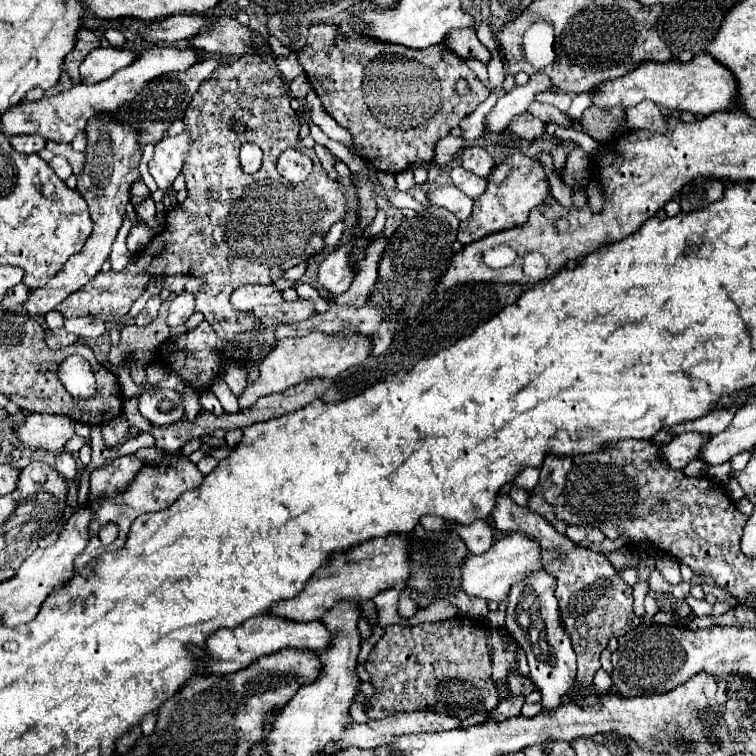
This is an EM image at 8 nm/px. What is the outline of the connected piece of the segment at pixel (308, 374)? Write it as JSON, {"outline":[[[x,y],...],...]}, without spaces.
{"outline":[[[308,333],[304,337],[280,339],[278,345],[268,353],[268,357],[258,363],[258,379],[256,381],[248,379],[246,389],[238,397],[240,409],[252,407],[260,397],[286,391],[288,387],[298,385],[300,381],[332,379],[338,373],[346,371],[348,367],[364,363],[370,347],[372,347],[372,337],[366,335],[342,337],[342,335],[326,335],[326,333]]]}

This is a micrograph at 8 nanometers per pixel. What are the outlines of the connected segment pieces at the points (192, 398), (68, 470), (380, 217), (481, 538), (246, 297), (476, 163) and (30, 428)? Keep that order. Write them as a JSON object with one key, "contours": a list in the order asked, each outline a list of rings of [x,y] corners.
{"contours":[[[[188,387],[184,389],[184,413],[186,413],[186,419],[190,419],[190,421],[192,421],[192,417],[196,417],[200,413],[198,395],[196,393],[188,393]]],[[[60,453],[56,455],[56,461],[54,461],[54,467],[56,471],[66,477],[66,479],[74,479],[77,476],[78,468],[74,457],[70,453]]],[[[378,209],[372,221],[372,225],[368,227],[368,233],[366,233],[366,237],[370,237],[370,235],[378,235],[379,233],[382,233],[385,223],[386,223],[386,213],[383,209]]],[[[482,519],[470,525],[458,525],[458,533],[464,537],[472,555],[482,555],[492,545],[492,527]]],[[[242,285],[232,293],[232,305],[242,311],[252,311],[260,305],[282,303],[282,291],[274,285]]],[[[466,147],[462,151],[462,167],[480,177],[488,177],[492,173],[494,165],[496,165],[494,159],[482,147]]],[[[30,413],[22,425],[16,425],[18,439],[30,449],[62,451],[74,435],[74,421],[64,415]]]]}

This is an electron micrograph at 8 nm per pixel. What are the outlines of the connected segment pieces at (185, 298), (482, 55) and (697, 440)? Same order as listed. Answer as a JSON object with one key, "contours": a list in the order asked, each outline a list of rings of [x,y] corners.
{"contours":[[[[180,293],[168,309],[168,327],[178,327],[188,321],[188,317],[194,313],[194,293]]],[[[452,29],[448,37],[444,37],[442,45],[460,59],[478,59],[482,63],[490,61],[490,51],[478,41],[474,29]]],[[[682,433],[674,437],[670,443],[660,447],[660,457],[672,467],[672,469],[684,469],[692,459],[698,457],[700,445],[704,445],[708,437],[700,433]]]]}

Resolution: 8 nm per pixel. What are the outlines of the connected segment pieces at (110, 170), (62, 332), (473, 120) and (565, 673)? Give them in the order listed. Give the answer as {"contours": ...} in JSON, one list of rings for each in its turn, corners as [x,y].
{"contours":[[[[98,113],[96,117],[88,119],[86,125],[86,161],[82,173],[76,175],[78,179],[78,193],[84,197],[90,209],[90,217],[94,221],[94,229],[82,247],[80,253],[72,255],[64,267],[44,285],[34,291],[30,291],[28,299],[24,301],[24,307],[30,317],[44,317],[48,311],[54,311],[58,303],[62,303],[68,295],[72,295],[76,289],[86,285],[96,273],[100,273],[104,261],[110,257],[112,243],[118,235],[118,229],[122,225],[122,219],[126,215],[126,205],[130,203],[132,195],[130,189],[136,181],[140,181],[138,163],[142,157],[142,147],[138,141],[138,129],[114,119],[110,113]]],[[[64,328],[56,330],[46,329],[44,335],[46,335],[46,337],[44,337],[46,345],[52,350],[58,350],[77,342],[77,337],[68,333]]],[[[503,89],[490,93],[490,97],[488,97],[484,103],[480,103],[468,117],[464,117],[464,119],[460,121],[460,129],[462,129],[462,135],[460,135],[460,137],[462,137],[462,139],[476,141],[476,139],[480,139],[480,137],[484,135],[484,117],[486,117],[486,113],[496,105],[499,97],[503,95]]],[[[536,571],[530,579],[510,589],[506,609],[506,629],[512,637],[516,637],[516,641],[520,641],[520,647],[528,657],[530,677],[542,693],[542,705],[546,709],[556,709],[560,705],[560,697],[572,691],[576,679],[576,653],[560,621],[554,585],[556,581],[550,573]]]]}

